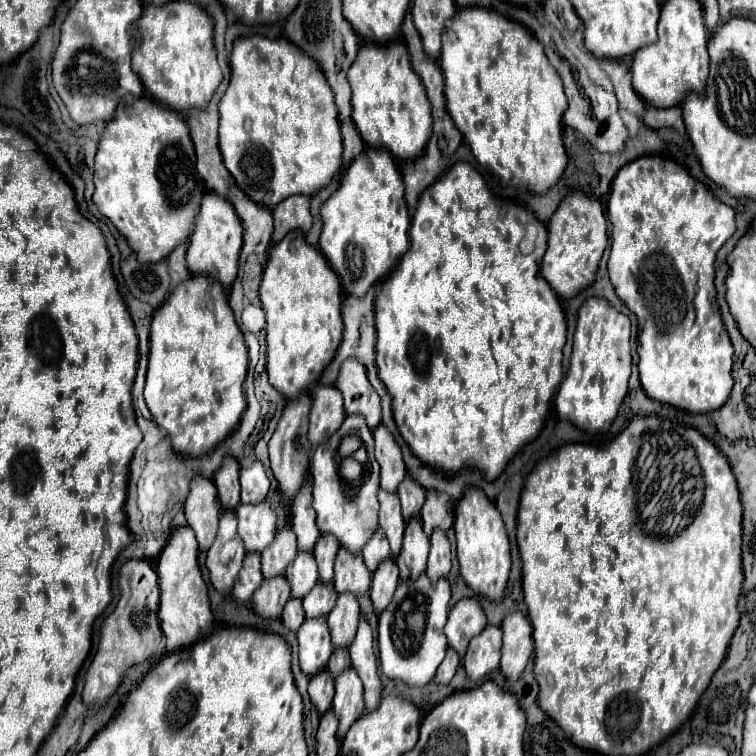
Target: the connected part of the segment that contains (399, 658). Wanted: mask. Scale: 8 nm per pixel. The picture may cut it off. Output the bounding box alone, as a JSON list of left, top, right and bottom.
[377,574,451,686]

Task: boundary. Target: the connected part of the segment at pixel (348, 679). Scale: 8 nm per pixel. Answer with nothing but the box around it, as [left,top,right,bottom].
[333,668,365,738]

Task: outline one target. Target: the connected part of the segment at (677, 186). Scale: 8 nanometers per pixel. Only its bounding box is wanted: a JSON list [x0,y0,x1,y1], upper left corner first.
[607,154,735,414]

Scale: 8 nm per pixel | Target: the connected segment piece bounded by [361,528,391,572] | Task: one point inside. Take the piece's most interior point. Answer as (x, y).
(376, 550)

